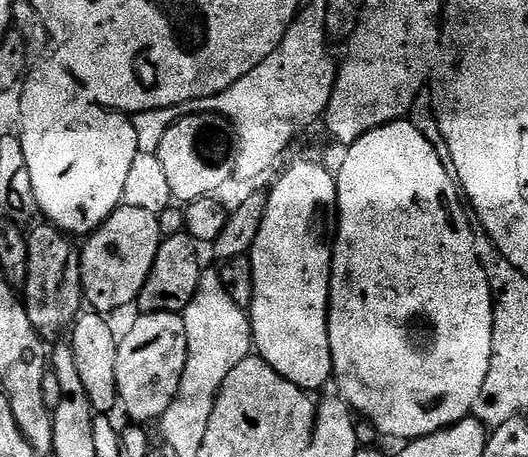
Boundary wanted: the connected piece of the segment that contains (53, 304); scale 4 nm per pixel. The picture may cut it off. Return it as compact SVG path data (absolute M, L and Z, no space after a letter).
M51 224L33 225L27 231L28 235L28 279L22 288L22 301L26 308L26 316L30 316L30 324L39 332L41 339L49 340L55 334L69 329L81 313L82 287L80 285L80 250L73 239L64 231Z

